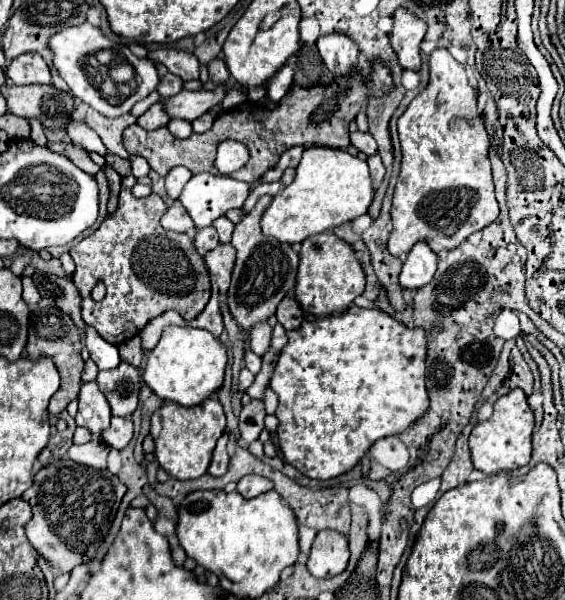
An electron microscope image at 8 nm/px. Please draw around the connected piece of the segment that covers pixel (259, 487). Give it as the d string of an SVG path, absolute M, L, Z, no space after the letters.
M246 475L246 477L242 477L238 481L238 487L236 487L236 491L240 495L244 495L246 499L258 497L260 493L266 493L270 489L272 489L272 481L266 479L266 477L262 477L262 475Z

